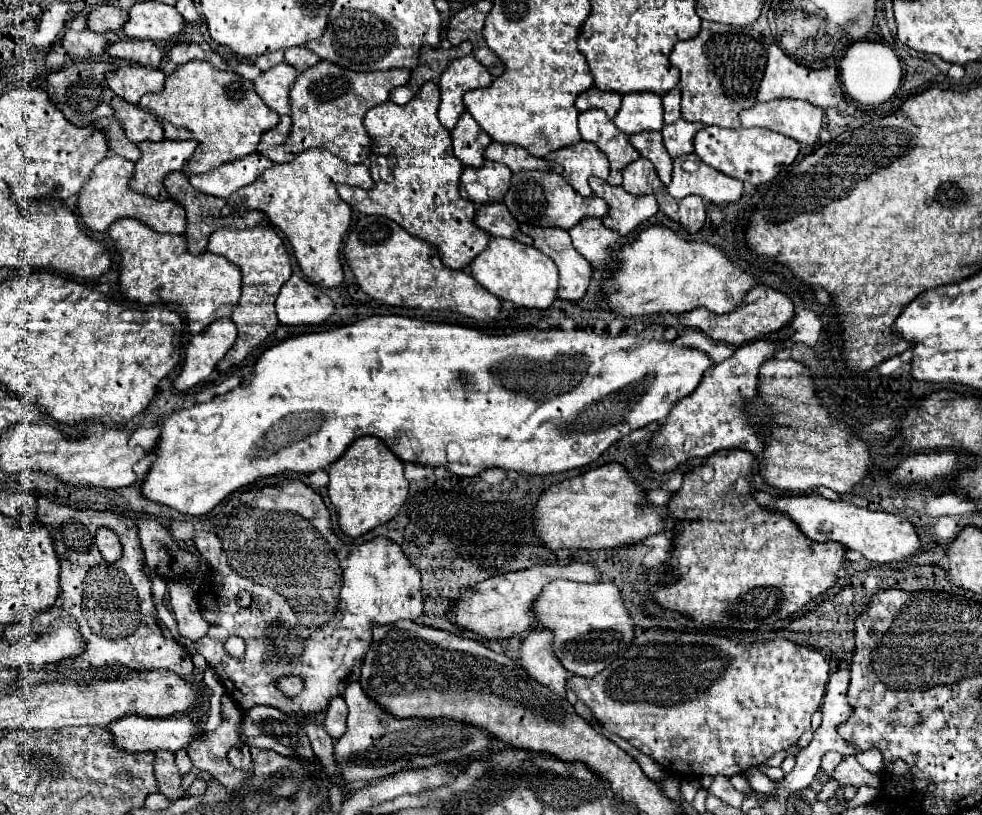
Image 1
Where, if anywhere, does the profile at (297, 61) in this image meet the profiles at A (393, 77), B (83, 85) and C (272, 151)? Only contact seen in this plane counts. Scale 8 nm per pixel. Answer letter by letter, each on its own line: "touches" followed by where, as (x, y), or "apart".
A: touches (308, 67)
B: apart
C: apart

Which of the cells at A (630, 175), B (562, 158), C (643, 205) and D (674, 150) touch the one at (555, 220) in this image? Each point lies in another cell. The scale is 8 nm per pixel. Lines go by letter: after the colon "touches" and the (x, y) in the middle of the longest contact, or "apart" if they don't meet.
A: apart
B: touches (574, 188)
C: touches (605, 201)
D: apart

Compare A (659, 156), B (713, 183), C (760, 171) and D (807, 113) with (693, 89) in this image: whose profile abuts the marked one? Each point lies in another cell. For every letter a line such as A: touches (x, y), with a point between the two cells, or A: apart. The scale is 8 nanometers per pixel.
A: apart
B: apart
C: touches (722, 127)
D: touches (743, 110)

